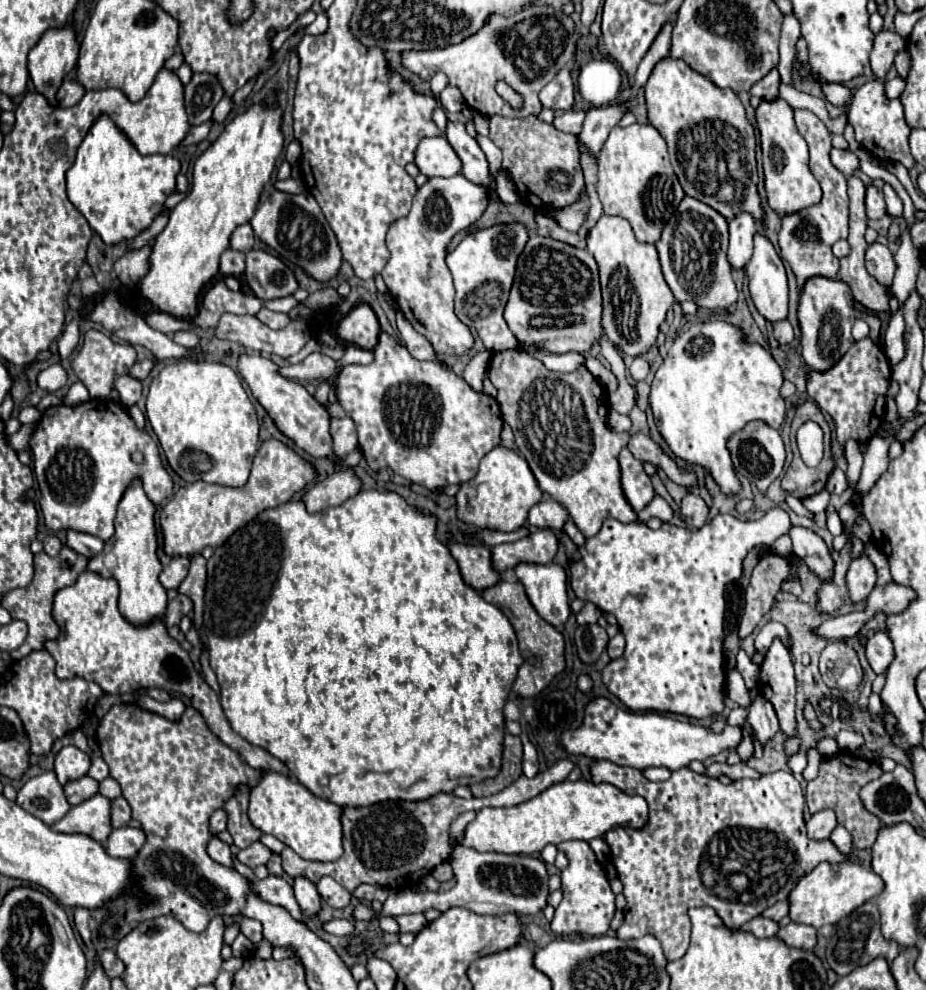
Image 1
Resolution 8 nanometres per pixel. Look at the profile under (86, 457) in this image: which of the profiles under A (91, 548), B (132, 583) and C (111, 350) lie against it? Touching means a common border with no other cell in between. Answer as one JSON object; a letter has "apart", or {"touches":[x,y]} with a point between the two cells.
{"A":{"touches":[88,533]},"B":{"touches":[121,499]},"C":{"touches":[99,397]}}

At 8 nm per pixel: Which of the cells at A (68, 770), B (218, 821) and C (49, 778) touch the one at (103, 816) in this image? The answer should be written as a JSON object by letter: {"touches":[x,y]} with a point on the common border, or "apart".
{"A":"apart","B":"apart","C":{"touches":[61,817]}}

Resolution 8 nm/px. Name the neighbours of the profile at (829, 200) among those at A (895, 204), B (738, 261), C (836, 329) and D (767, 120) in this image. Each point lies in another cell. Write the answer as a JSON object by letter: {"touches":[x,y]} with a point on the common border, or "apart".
{"A":"apart","B":"apart","C":{"touches":[817,275]},"D":{"touches":[808,167]}}

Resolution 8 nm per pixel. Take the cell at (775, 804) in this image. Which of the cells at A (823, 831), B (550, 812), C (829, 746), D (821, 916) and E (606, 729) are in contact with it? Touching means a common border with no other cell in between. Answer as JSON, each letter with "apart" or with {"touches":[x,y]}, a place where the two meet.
{"A":{"touches":[812,838]},"B":{"touches":[627,794]},"C":"apart","D":{"touches":[812,870]},"E":{"touches":[620,764]}}

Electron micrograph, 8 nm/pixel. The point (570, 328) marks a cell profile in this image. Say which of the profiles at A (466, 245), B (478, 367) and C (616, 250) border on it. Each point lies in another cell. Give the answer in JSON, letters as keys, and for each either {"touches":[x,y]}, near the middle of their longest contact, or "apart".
{"A":{"touches":[509,293]},"B":"apart","C":{"touches":[600,289]}}

